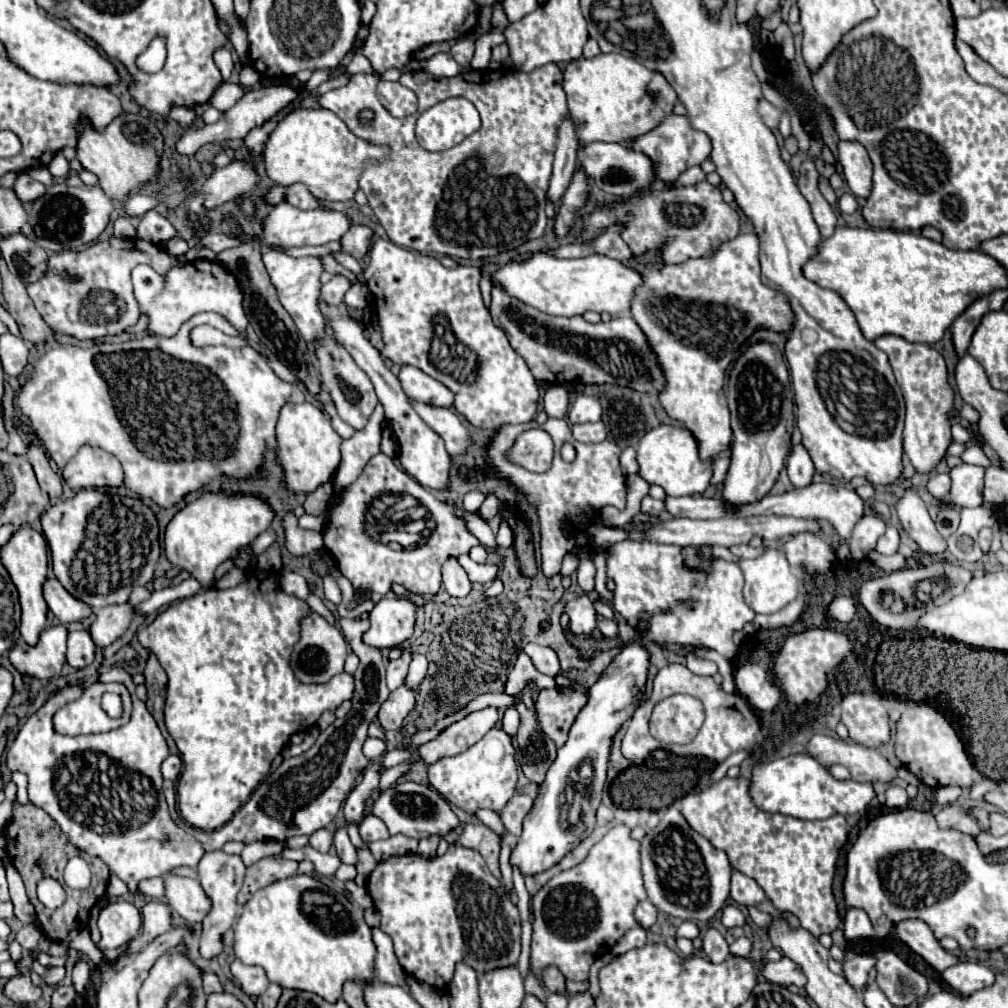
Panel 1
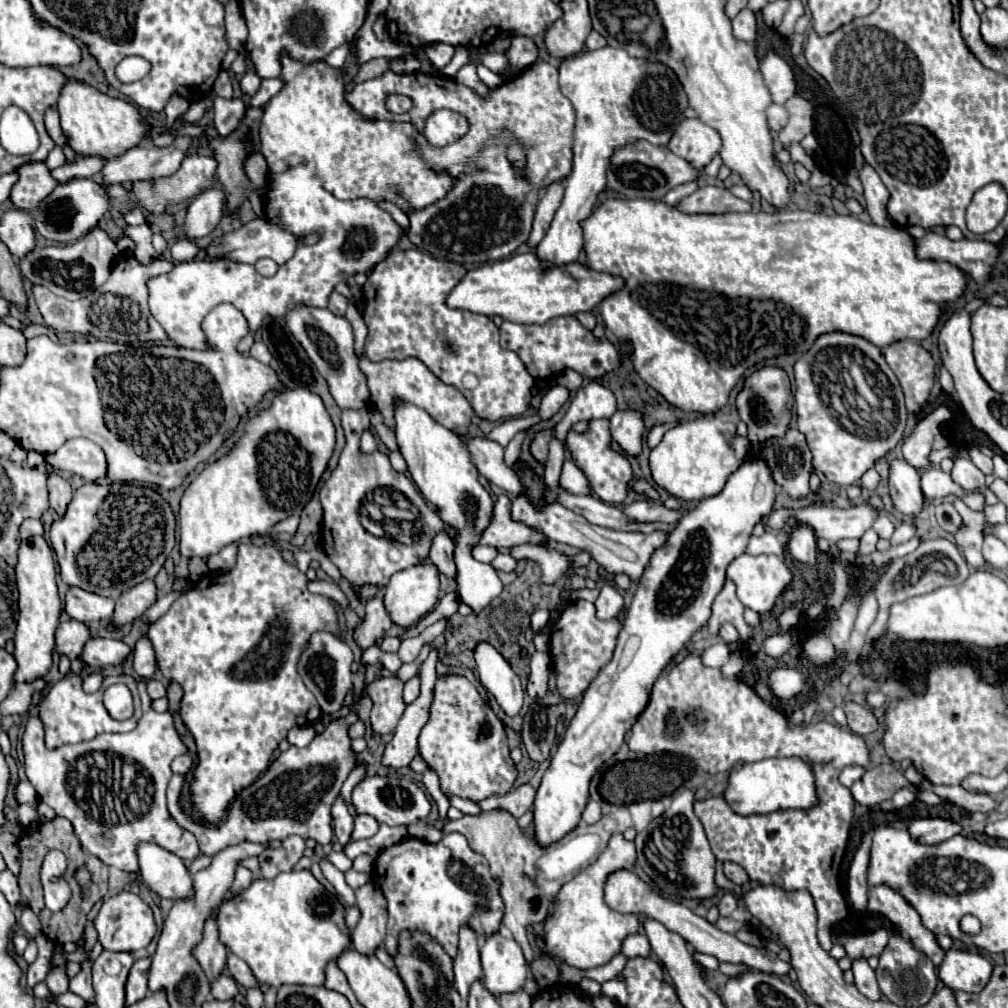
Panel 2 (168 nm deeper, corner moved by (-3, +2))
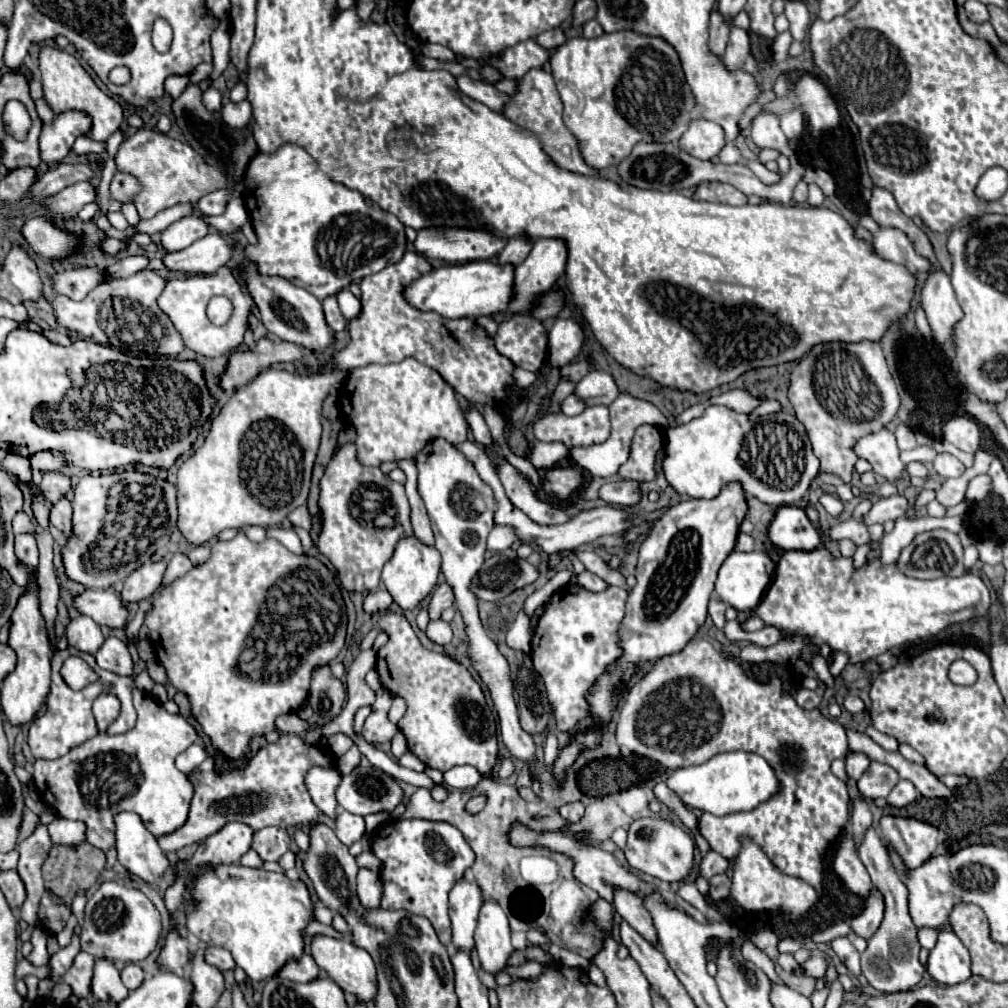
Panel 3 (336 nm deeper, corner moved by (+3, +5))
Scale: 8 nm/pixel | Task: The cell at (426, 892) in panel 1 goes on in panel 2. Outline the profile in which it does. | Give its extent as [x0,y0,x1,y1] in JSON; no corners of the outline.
[375,833,501,957]

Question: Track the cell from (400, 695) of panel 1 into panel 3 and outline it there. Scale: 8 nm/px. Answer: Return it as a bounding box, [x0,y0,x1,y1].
[363,688,399,744]

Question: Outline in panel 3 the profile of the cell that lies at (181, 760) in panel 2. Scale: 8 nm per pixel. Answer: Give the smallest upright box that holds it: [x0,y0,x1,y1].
[175,744,207,774]

